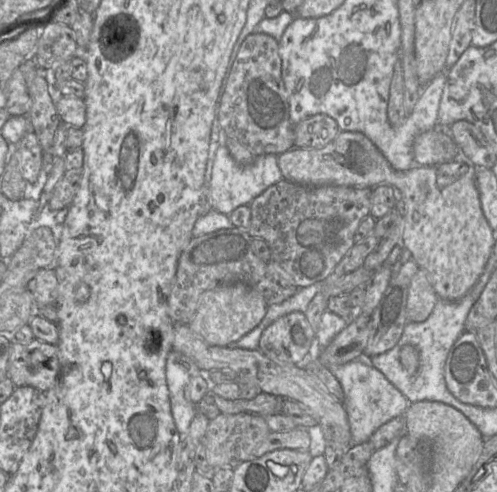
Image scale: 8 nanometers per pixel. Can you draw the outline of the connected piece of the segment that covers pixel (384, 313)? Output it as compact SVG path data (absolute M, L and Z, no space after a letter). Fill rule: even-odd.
M399 258L398 262L394 266L391 266L392 274L388 287L368 322L368 337L363 350L363 354L367 357L372 358L391 350L400 340L404 327L408 322L406 316L406 302L410 281L418 269L419 266L412 258L401 265Z

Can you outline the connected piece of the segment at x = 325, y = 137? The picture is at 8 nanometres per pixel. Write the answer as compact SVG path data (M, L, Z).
M315 114L294 125L294 148L321 148L341 132L337 122L327 114Z

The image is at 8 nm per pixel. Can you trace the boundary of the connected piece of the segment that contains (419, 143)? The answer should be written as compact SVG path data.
M436 127L432 130L418 135L413 143L414 161L422 166L431 166L452 161L462 153L450 133L444 133L441 128Z

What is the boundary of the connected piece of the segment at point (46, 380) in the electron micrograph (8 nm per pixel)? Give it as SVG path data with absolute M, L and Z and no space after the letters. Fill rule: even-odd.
M37 339L27 345L13 344L7 377L16 387L32 386L46 392L55 385L59 374L57 345Z

